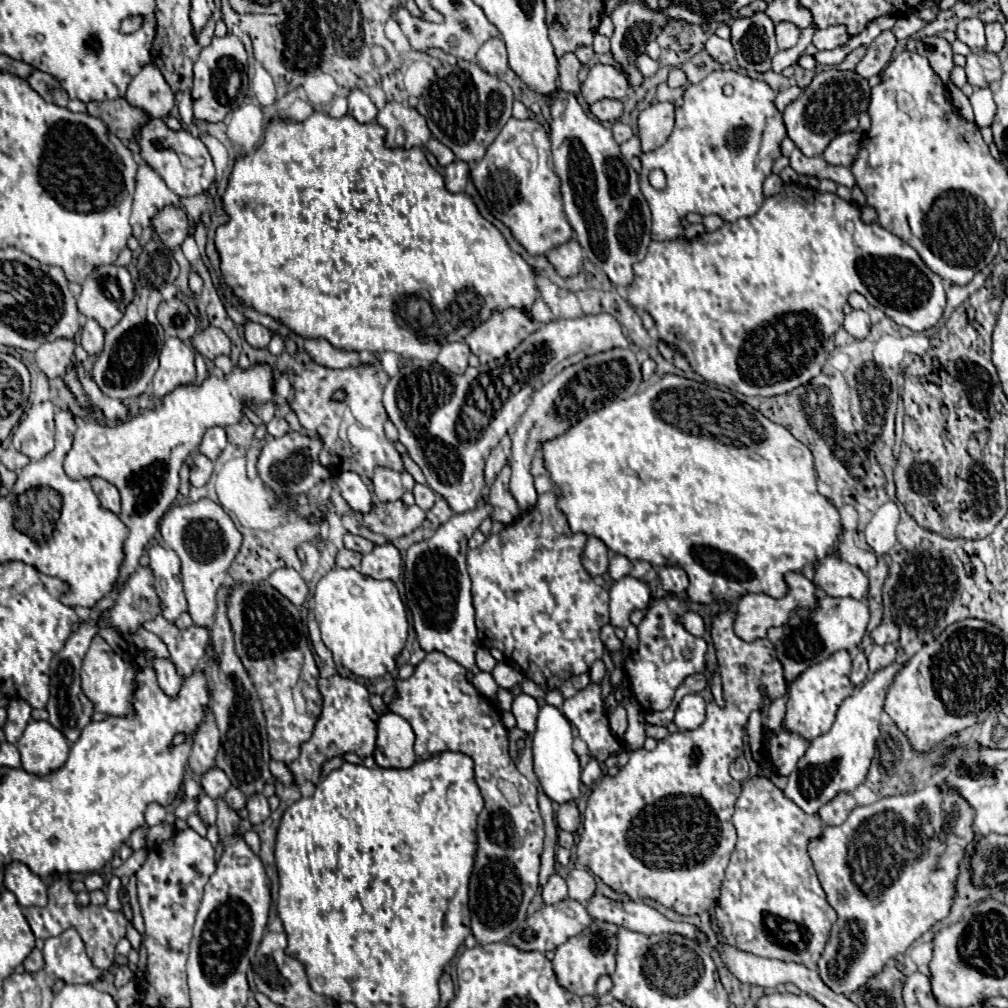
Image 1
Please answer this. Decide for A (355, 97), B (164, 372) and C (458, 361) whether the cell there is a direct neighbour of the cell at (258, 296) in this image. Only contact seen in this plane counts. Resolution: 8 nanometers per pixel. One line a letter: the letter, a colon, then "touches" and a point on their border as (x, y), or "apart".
A: touches (360, 121)
B: apart
C: touches (449, 342)

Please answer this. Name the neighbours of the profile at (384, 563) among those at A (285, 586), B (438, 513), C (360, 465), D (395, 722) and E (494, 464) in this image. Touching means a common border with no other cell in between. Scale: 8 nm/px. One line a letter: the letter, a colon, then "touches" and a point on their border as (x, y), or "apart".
A: apart
B: apart
C: apart
D: apart
E: apart

